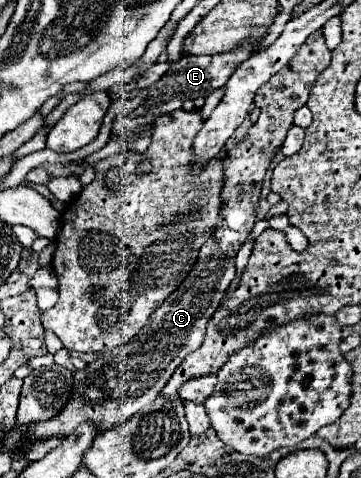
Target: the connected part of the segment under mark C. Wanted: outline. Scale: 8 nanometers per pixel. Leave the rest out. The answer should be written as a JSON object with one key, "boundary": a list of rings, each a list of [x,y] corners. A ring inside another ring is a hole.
{"boundary":[[[322,32],[310,34],[298,54],[266,82],[254,104],[260,108],[260,118],[250,128],[248,136],[228,150],[224,160],[224,188],[222,188],[222,208],[218,216],[218,226],[214,236],[206,240],[200,248],[200,256],[180,284],[164,304],[148,318],[148,324],[134,336],[134,342],[122,344],[114,350],[104,352],[94,362],[86,364],[86,368],[74,372],[74,384],[70,402],[66,402],[64,410],[58,412],[50,422],[36,422],[26,428],[30,438],[68,438],[74,434],[76,426],[82,422],[90,422],[98,432],[118,426],[120,422],[134,416],[138,410],[154,402],[170,374],[180,366],[186,354],[196,350],[206,332],[206,322],[222,302],[230,282],[236,278],[234,256],[240,244],[248,238],[254,222],[256,222],[256,204],[262,188],[264,172],[276,152],[282,146],[288,128],[292,126],[292,114],[306,104],[310,86],[316,76],[330,64],[330,50],[324,44]]]}

